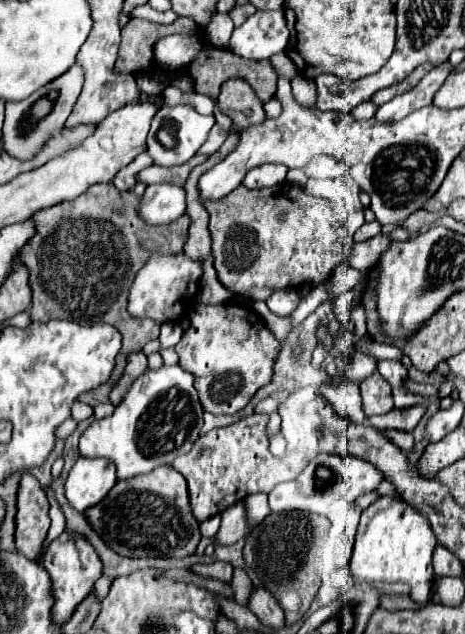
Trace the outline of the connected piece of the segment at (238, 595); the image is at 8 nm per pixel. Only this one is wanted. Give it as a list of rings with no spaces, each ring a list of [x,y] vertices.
[[[234,568],[232,582],[230,582],[232,590],[234,590],[234,600],[242,606],[246,606],[246,598],[252,590],[252,582],[248,578],[248,574],[242,568]]]

